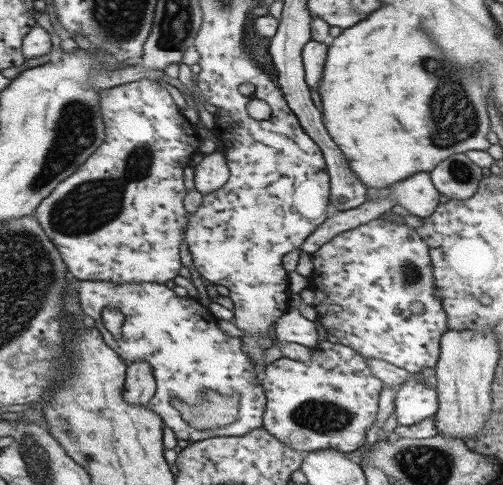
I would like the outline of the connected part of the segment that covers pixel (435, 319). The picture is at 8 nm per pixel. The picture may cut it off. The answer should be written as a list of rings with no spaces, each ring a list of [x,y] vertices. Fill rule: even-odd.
[[[380,218],[371,219],[358,227],[353,227],[330,238],[324,245],[311,254],[313,270],[308,275],[310,279],[310,286],[308,288],[314,296],[312,307],[315,309],[318,323],[322,323],[322,327],[324,327],[326,333],[334,335],[340,344],[353,348],[354,351],[357,351],[362,356],[387,361],[396,367],[405,369],[408,373],[419,373],[420,369],[424,369],[424,367],[434,368],[434,363],[437,362],[440,354],[441,335],[448,328],[448,316],[444,315],[444,308],[440,307],[440,295],[439,297],[434,297],[434,289],[432,289],[435,286],[432,276],[433,266],[432,261],[428,261],[428,252],[428,244],[425,243],[425,240],[416,231],[412,231],[406,225],[394,225],[392,222],[386,223],[386,221],[380,221]],[[412,303],[420,303],[423,307],[422,313],[411,313],[410,305]]]

